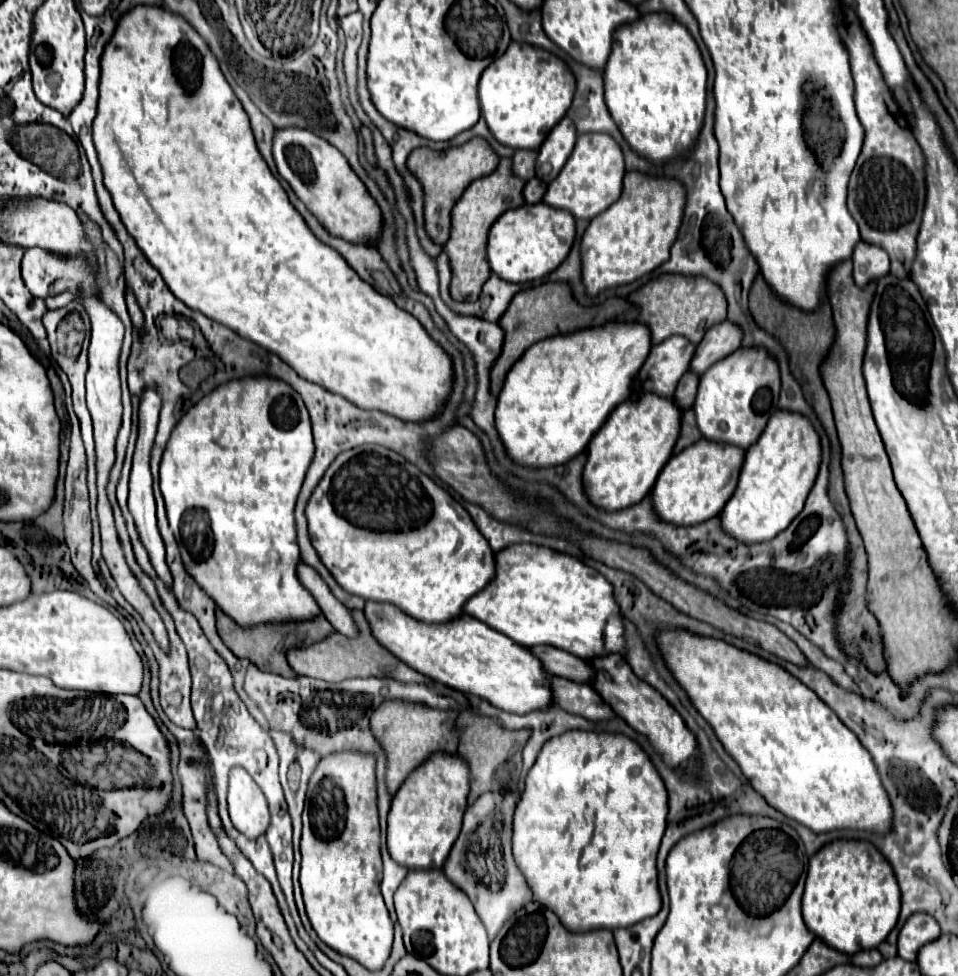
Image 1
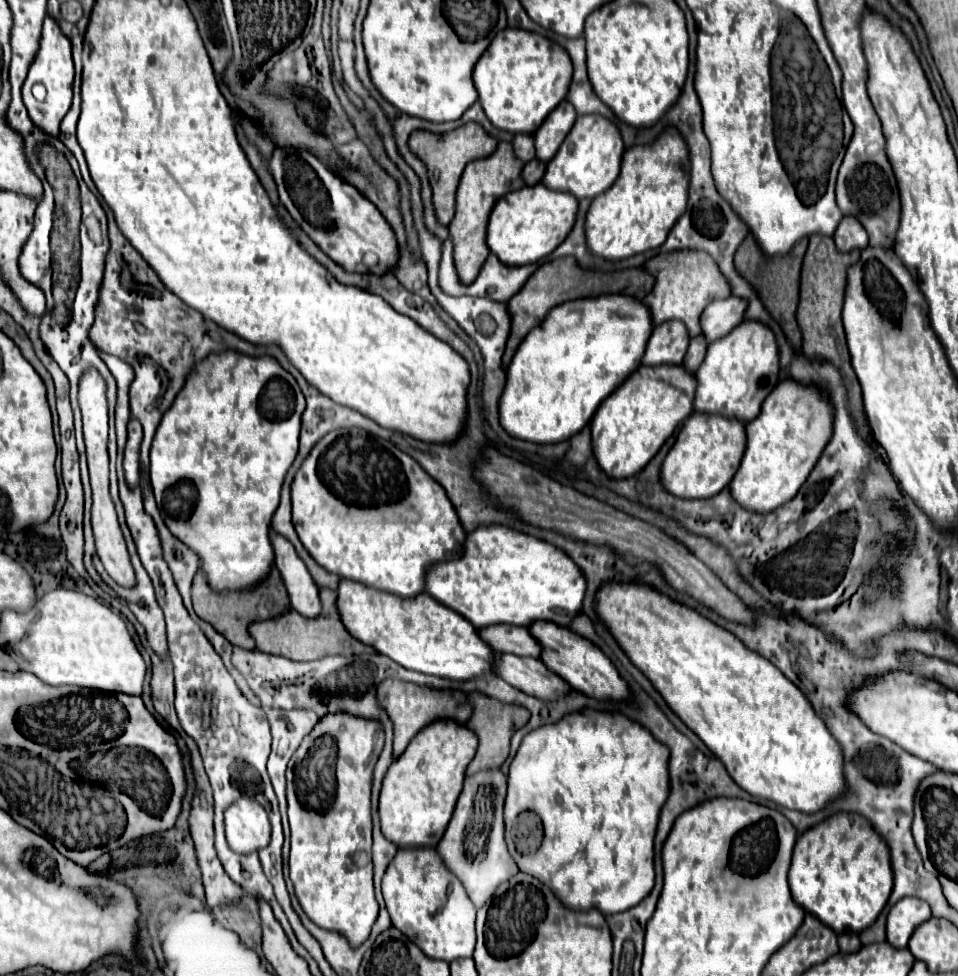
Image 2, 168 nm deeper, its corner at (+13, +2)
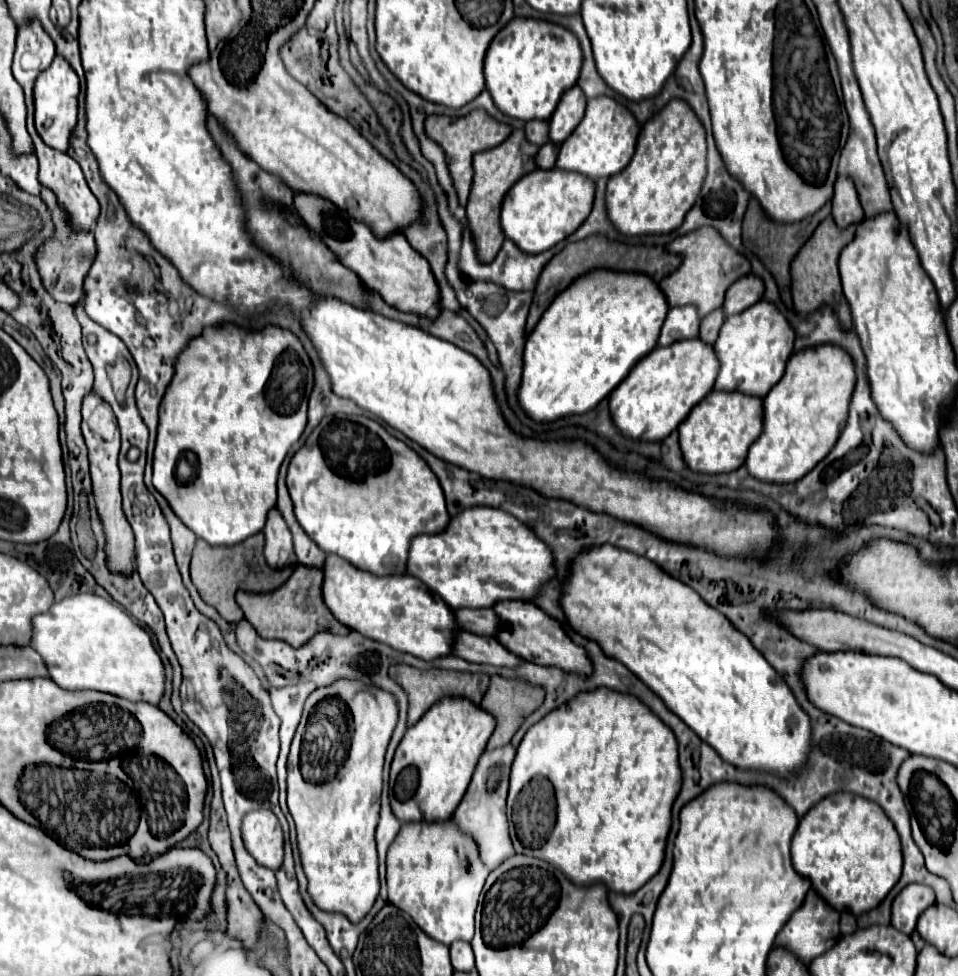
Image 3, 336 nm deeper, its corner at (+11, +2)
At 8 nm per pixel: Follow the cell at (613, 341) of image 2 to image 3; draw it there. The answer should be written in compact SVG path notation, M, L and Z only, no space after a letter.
M590 272L590 276L582 276L582 280L574 280L572 288L562 292L562 296L556 296L550 308L542 314L542 320L538 322L538 328L528 336L526 340L526 350L524 350L524 372L522 372L522 382L518 386L518 404L520 408L532 418L534 422L554 422L564 416L574 416L574 414L586 414L598 406L600 400L604 400L636 366L636 362L642 360L642 356L650 354L656 348L658 332L664 324L664 318L668 314L666 300L662 300L662 292L658 292L658 286L644 274L624 274L624 272Z

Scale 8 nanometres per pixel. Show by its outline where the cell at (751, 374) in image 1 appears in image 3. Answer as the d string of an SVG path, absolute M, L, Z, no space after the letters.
M760 300L742 316L730 316L720 328L720 336L714 344L714 352L720 362L714 390L720 392L742 392L748 396L764 398L772 386L784 376L788 358L792 356L794 332L786 318L776 310L774 304Z

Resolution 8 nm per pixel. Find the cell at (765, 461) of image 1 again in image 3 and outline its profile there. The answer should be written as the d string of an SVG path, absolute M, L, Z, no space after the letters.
M834 346L808 348L804 352L792 354L782 380L764 398L762 434L750 446L748 458L744 464L748 468L748 474L752 478L756 478L760 482L768 482L768 484L792 484L792 482L802 480L832 450L840 432L844 430L844 428L830 428L830 418L832 418L832 422L836 418L838 418L838 422L844 420L844 406L848 412L854 382L856 382L856 374L854 374L854 364L850 364L850 356L846 356L844 352L840 352Z

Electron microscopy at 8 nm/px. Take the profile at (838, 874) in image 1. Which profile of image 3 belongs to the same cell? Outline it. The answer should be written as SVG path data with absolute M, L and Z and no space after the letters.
M840 792L820 800L798 824L798 830L792 838L792 864L794 870L810 880L812 888L822 896L828 904L838 908L838 912L852 912L854 916L862 916L876 908L886 894L894 888L902 872L902 852L900 852L900 838L894 824L888 820L884 810L856 794Z

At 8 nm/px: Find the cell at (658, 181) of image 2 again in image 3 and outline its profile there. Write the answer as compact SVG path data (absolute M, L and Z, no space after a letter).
M668 102L658 116L642 126L632 162L608 180L606 216L624 236L668 234L694 206L706 176L706 132L688 104Z

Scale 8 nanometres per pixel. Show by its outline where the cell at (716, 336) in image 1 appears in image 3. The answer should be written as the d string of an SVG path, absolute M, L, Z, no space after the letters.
M750 274L750 276L744 276L742 280L736 280L726 292L726 298L722 304L724 316L728 318L728 316L744 312L752 304L760 302L762 294L764 294L764 284L760 278Z

